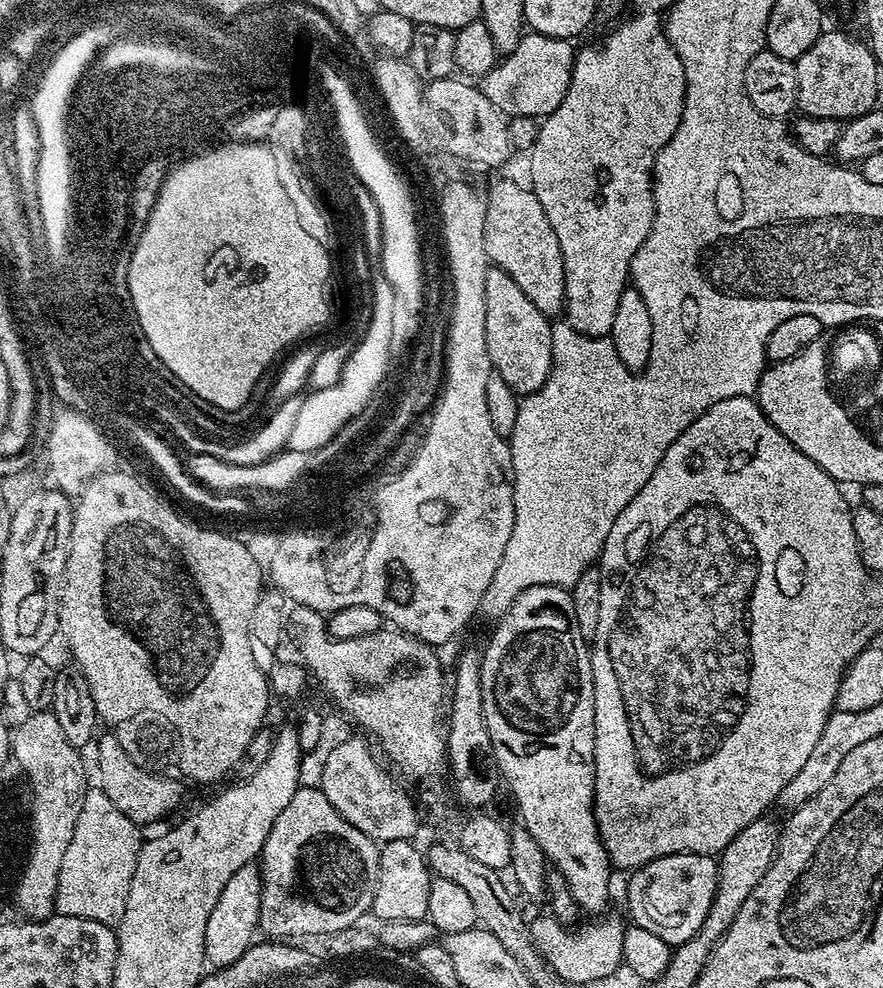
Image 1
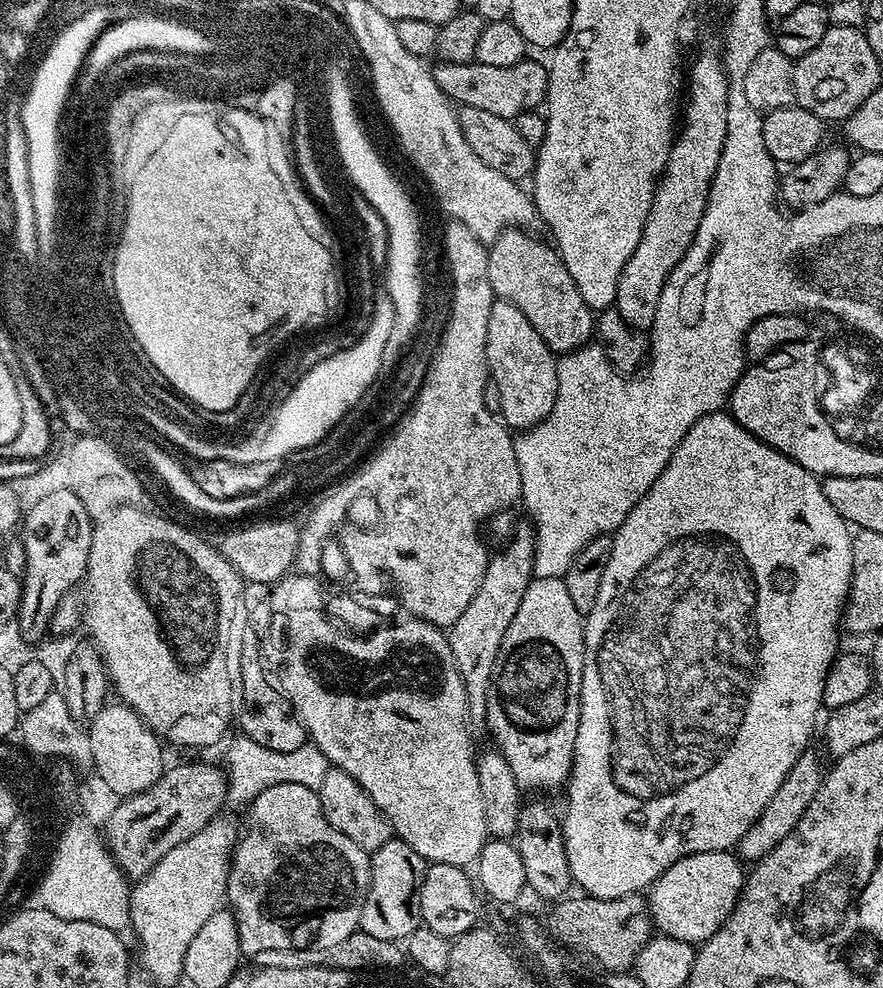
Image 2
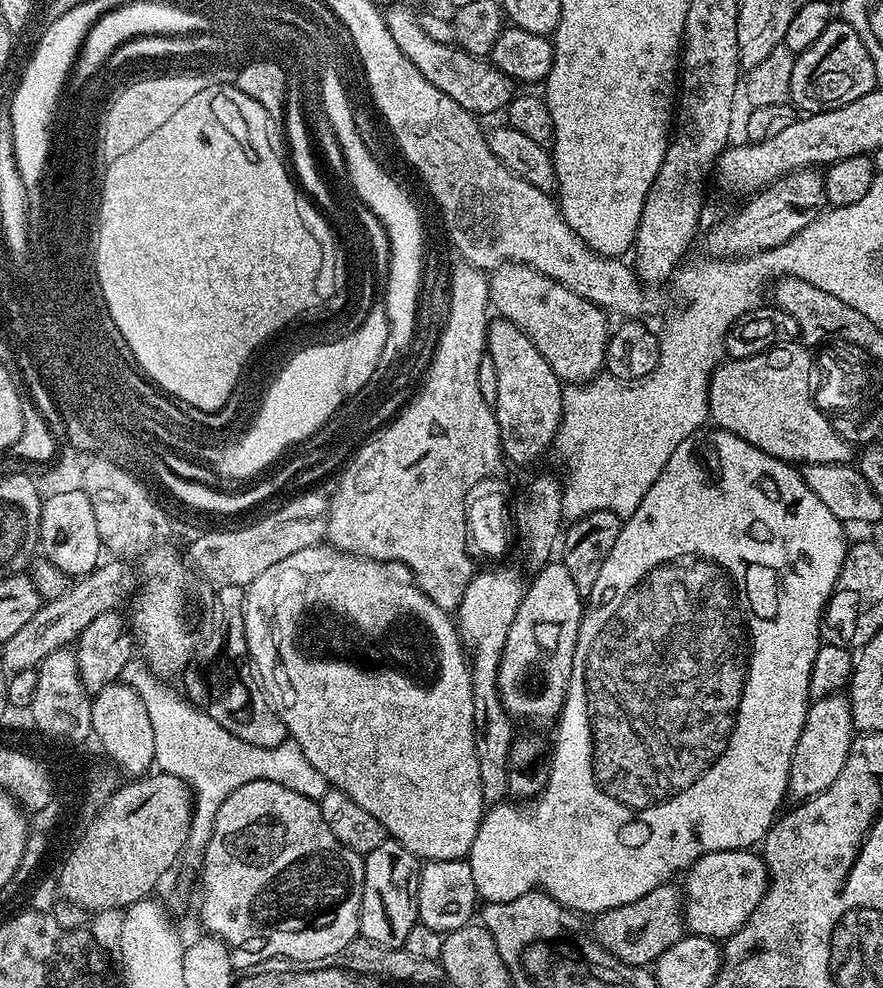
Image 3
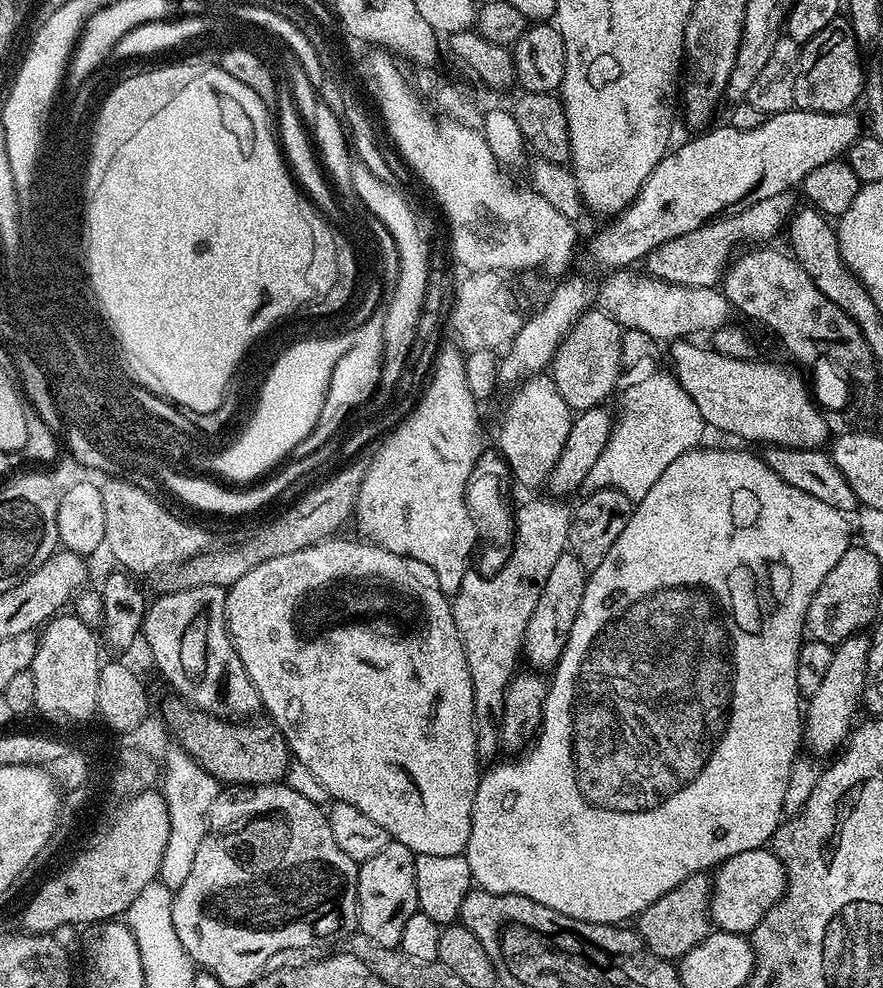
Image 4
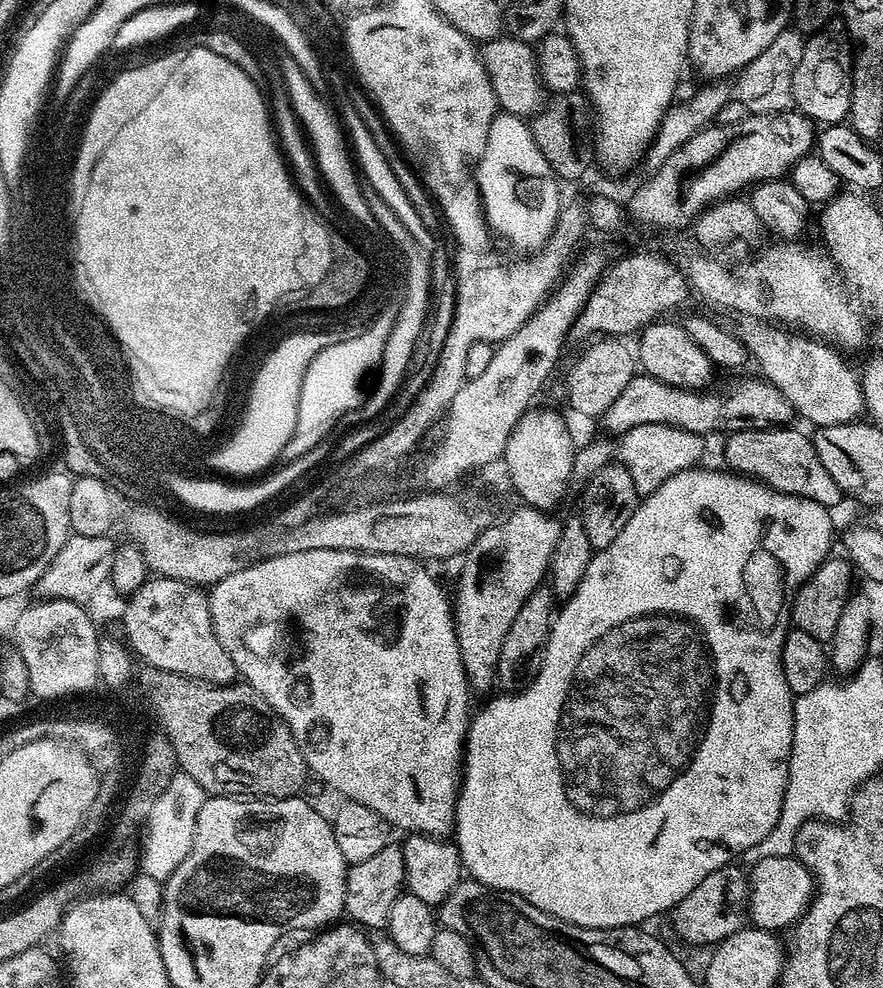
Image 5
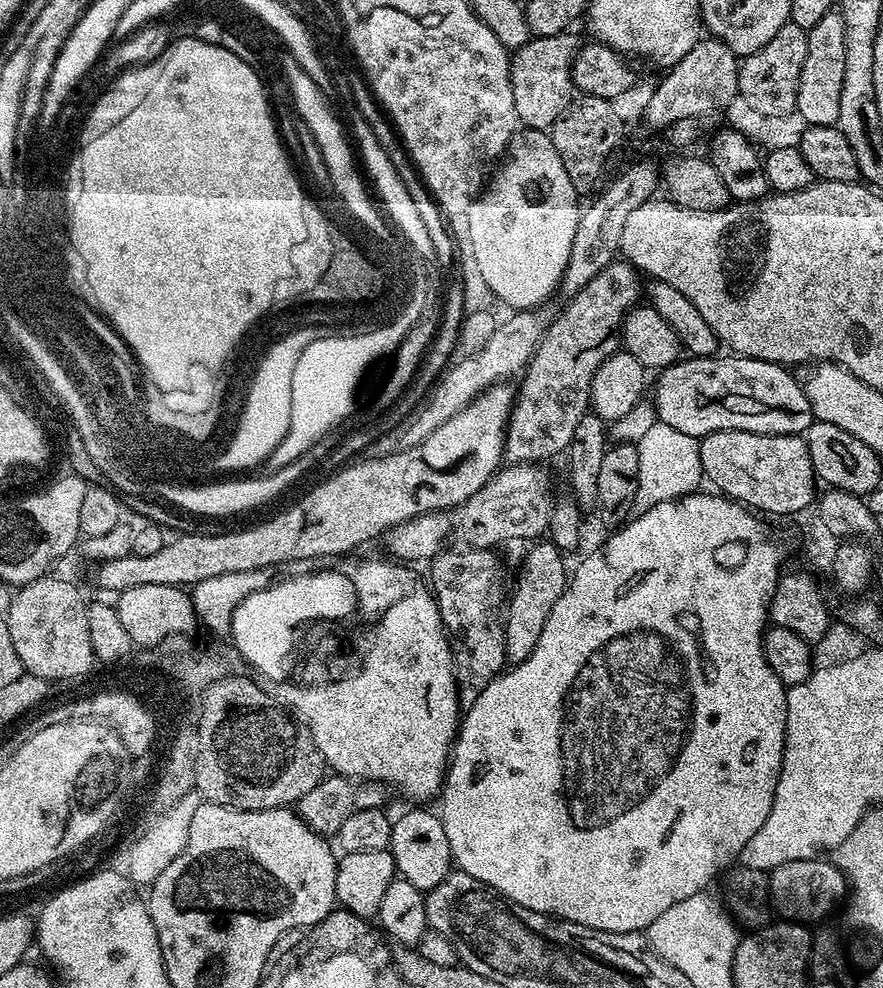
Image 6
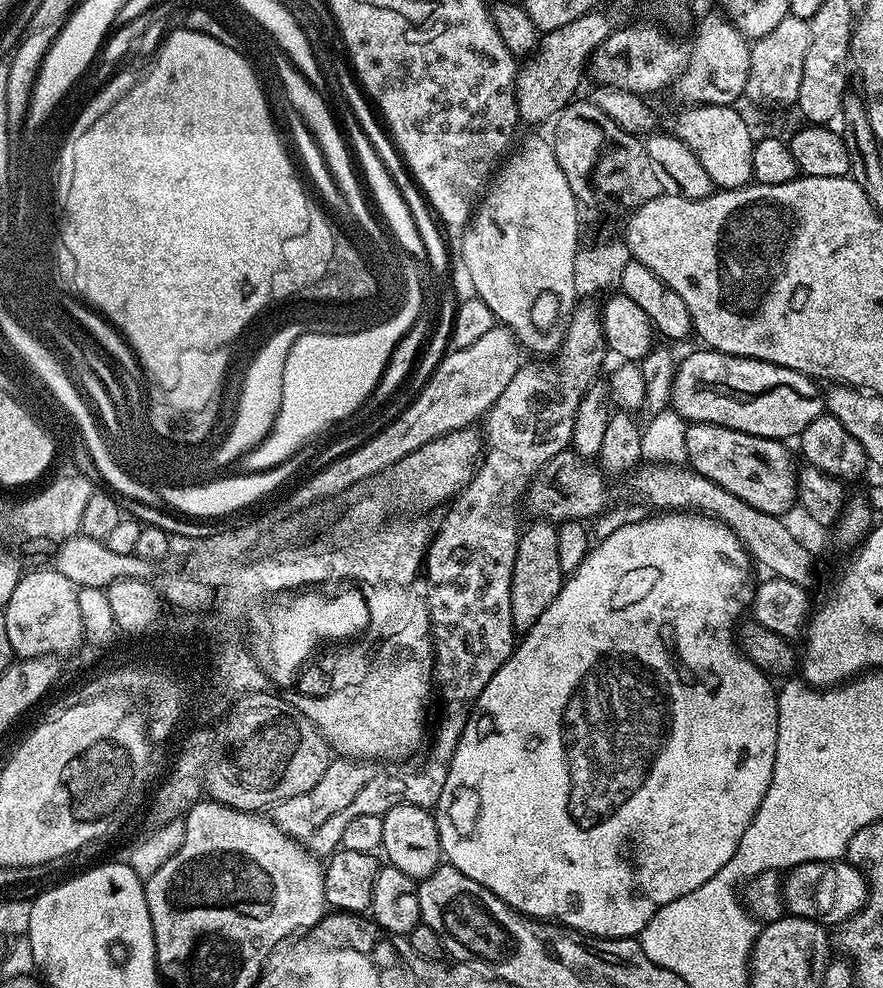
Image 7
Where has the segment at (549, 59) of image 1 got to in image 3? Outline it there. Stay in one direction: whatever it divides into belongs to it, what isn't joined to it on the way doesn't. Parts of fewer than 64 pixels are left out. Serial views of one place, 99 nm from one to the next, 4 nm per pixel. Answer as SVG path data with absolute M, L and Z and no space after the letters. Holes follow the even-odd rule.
M400 4L387 9L384 18L402 54L418 68L418 74L422 74L422 78L426 78L430 86L438 86L442 94L454 98L454 102L480 118L485 118L484 116L498 111L499 108L500 111L507 109L514 95L513 81L502 75L487 59L472 56L458 46L434 42L434 38L430 38L422 30L419 15Z

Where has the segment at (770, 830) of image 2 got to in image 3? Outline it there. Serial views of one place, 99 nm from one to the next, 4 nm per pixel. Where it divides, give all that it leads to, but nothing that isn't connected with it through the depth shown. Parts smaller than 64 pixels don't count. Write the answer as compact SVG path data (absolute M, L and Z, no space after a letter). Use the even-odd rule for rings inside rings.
M833 694L821 700L812 700L808 705L798 746L794 746L788 775L788 796L794 798L793 801L803 802L810 796L822 794L830 786L830 782L834 782L834 778L842 774L842 766L846 766L853 739L852 711L847 695Z

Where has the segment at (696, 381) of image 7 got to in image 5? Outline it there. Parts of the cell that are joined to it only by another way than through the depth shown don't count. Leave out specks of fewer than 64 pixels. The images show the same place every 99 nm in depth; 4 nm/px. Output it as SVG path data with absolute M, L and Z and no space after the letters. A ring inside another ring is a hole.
M636 374L630 378L617 400L604 412L603 431L608 434L623 434L631 428L647 424L669 424L687 432L731 434L740 432L743 428L791 425L794 413L790 402L786 402L784 395L769 380L753 376L744 376L741 380L724 385L720 392L712 392L713 390L675 388L653 376Z

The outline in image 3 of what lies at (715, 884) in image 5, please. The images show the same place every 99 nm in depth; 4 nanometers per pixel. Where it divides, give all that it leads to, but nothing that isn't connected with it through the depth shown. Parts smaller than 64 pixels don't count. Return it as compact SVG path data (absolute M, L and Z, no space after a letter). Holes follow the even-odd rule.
M669 882L655 887L635 902L599 913L592 932L599 943L618 959L627 964L652 966L664 951L669 950L670 946L685 935L683 905L684 893L681 885Z

